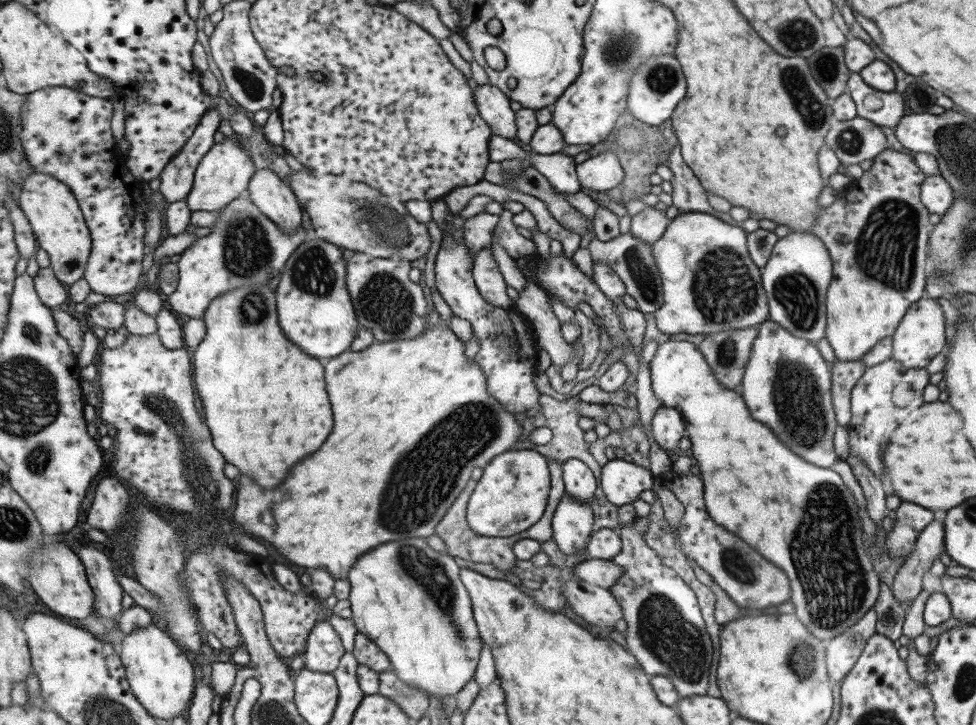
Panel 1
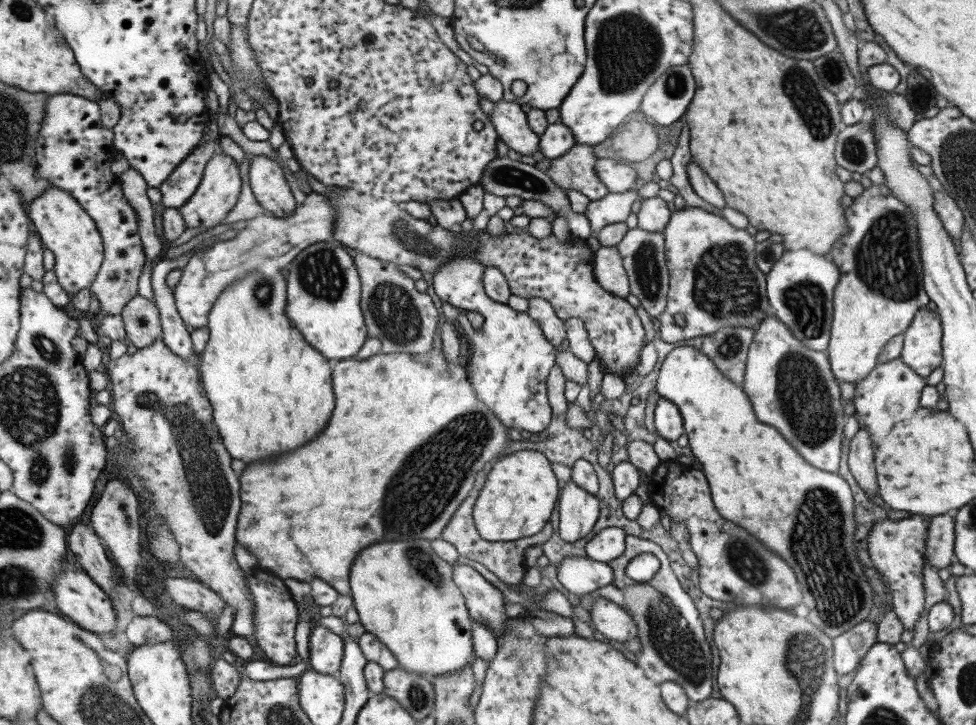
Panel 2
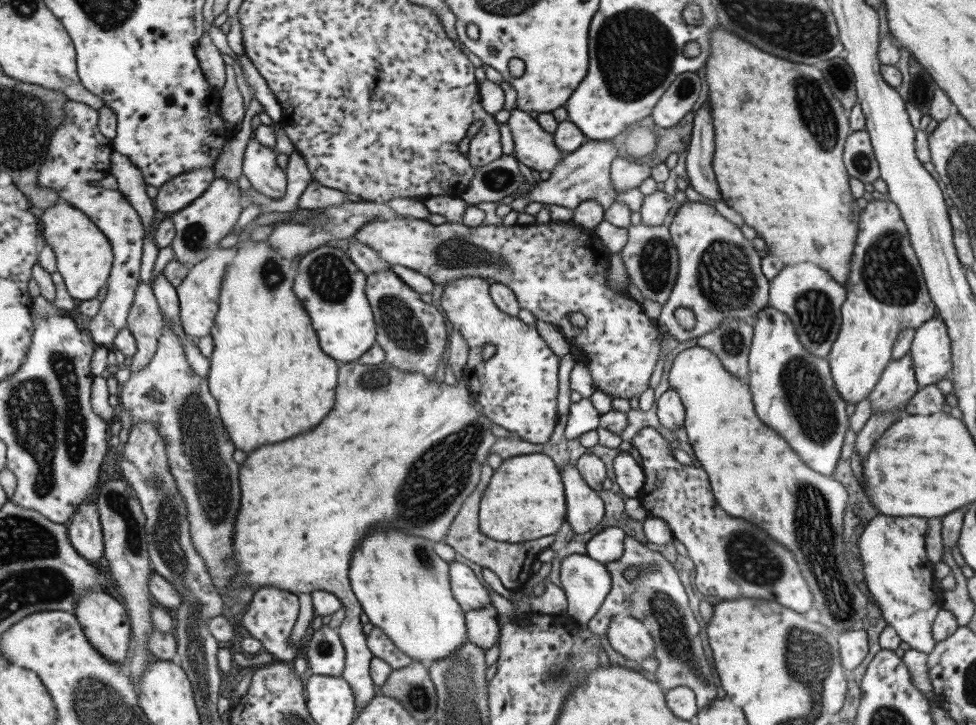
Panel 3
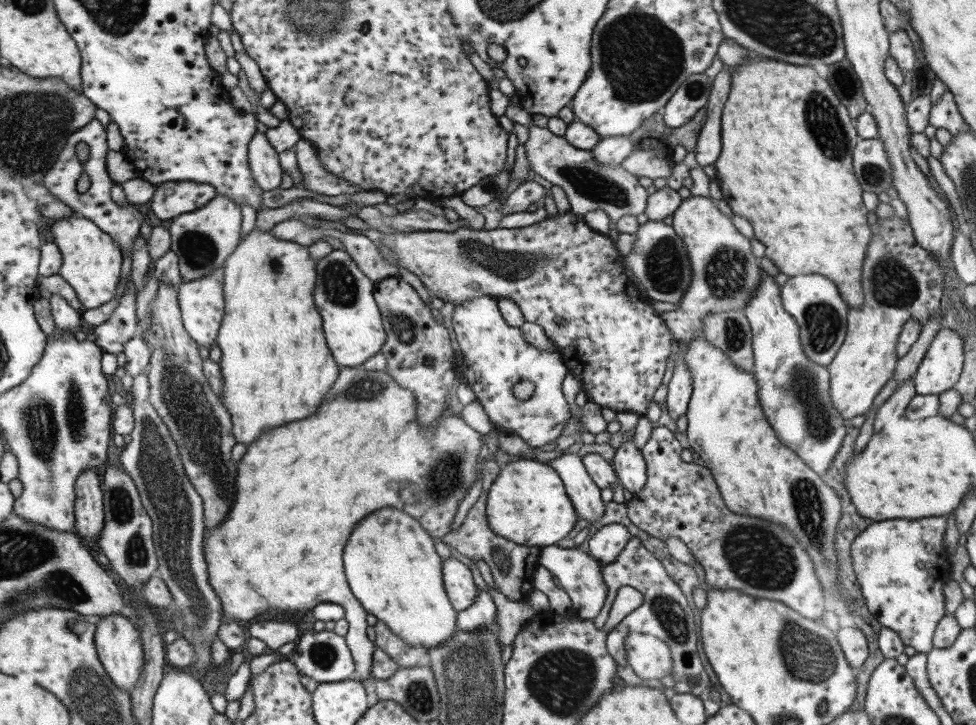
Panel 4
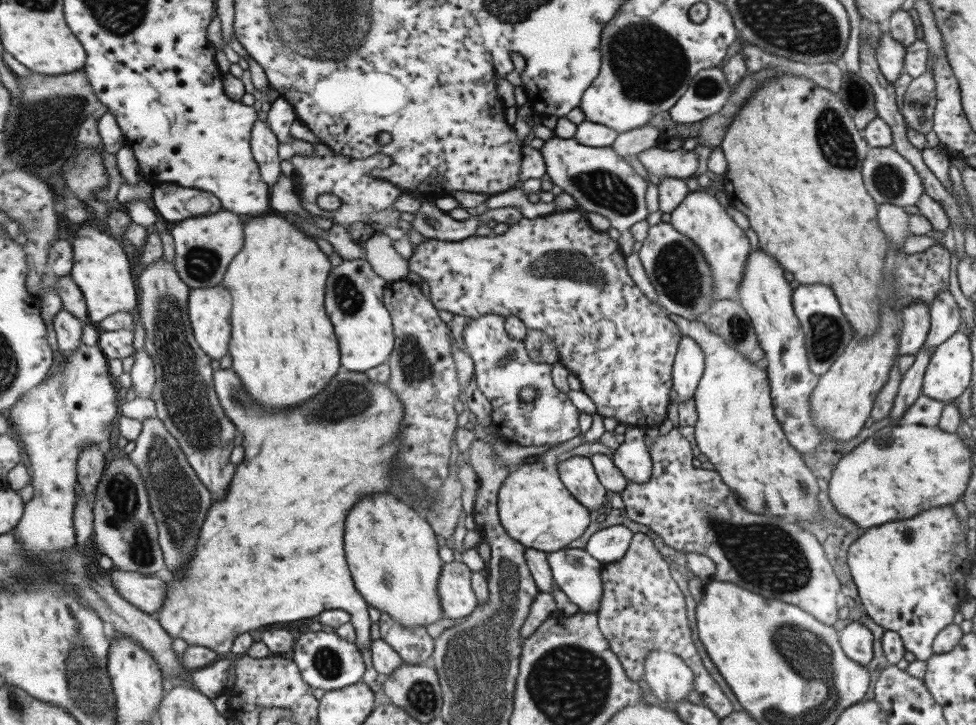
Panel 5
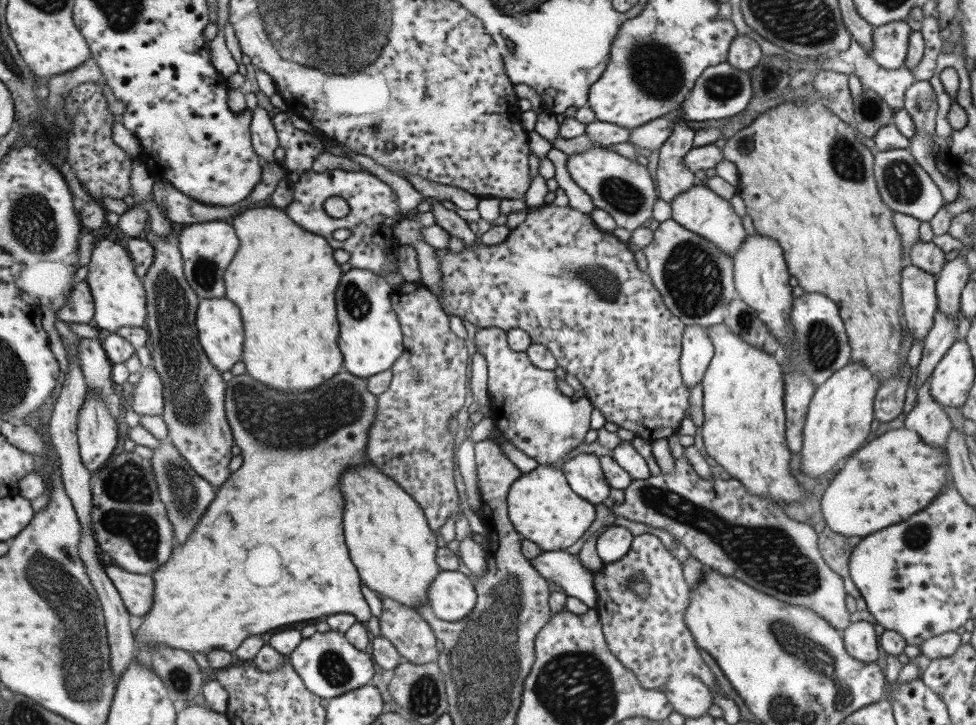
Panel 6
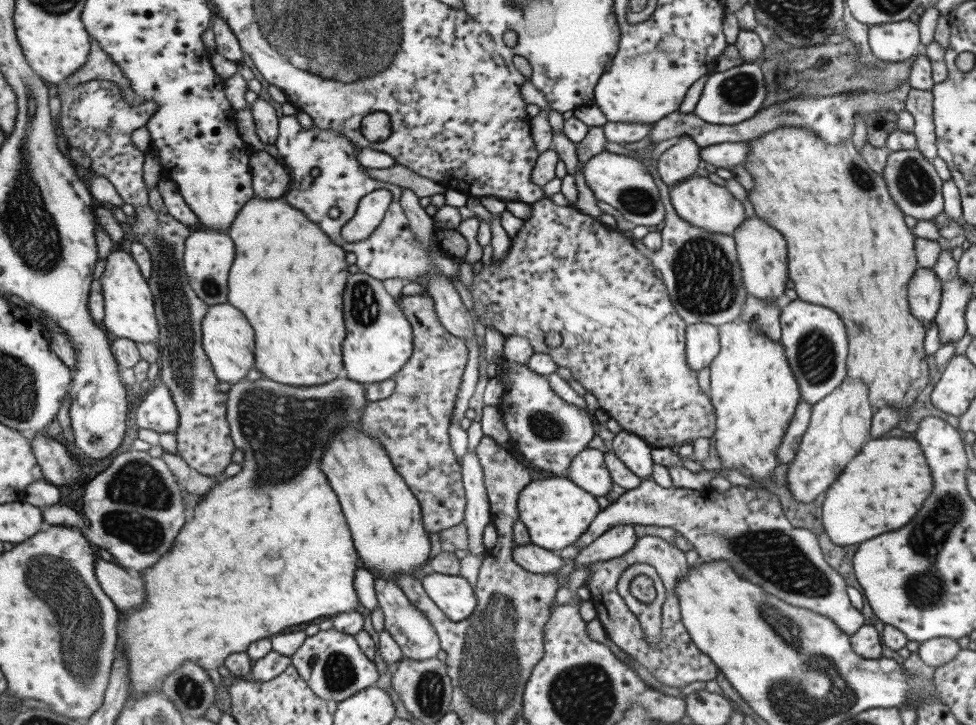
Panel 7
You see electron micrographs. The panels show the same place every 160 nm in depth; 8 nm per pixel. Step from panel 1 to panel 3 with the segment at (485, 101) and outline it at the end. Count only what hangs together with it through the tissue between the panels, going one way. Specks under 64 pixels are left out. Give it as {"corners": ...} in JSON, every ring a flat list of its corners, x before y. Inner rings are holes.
{"corners":[[511,109,504,122,513,141,513,155,529,169,552,171,564,157,553,142,552,134,545,132,537,121,521,109]]}

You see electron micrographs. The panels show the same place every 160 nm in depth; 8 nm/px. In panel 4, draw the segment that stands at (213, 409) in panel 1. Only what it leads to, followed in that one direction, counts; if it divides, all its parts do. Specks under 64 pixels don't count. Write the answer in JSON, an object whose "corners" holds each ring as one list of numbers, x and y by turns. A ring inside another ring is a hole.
{"corners":[[255,229,245,235,224,260,224,313,214,342,220,348,222,395,218,399,231,417,235,443,249,444,267,428,311,416,337,378,340,367,327,348,320,314,311,296,316,279,314,260,307,253,307,247,277,238,268,230]]}

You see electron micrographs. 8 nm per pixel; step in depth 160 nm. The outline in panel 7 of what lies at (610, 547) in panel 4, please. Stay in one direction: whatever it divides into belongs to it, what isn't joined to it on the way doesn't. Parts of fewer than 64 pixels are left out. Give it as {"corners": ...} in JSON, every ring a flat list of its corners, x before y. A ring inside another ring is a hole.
{"corners":[[619,524,600,534,580,550,571,564,573,569,625,555,634,545,636,536,631,524]]}

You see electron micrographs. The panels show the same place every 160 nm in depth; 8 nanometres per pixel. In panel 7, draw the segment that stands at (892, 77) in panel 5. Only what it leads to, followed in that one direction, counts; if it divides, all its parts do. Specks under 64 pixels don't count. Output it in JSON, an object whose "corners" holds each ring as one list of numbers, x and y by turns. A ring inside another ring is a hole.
{"corners":[[909,21,881,23,868,27,868,45,878,63,899,62,912,58,918,48,918,26]]}

